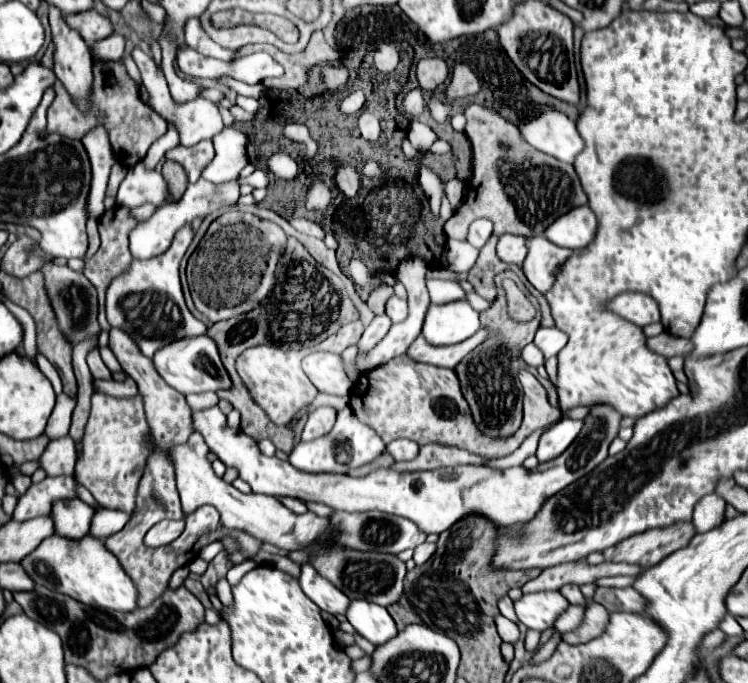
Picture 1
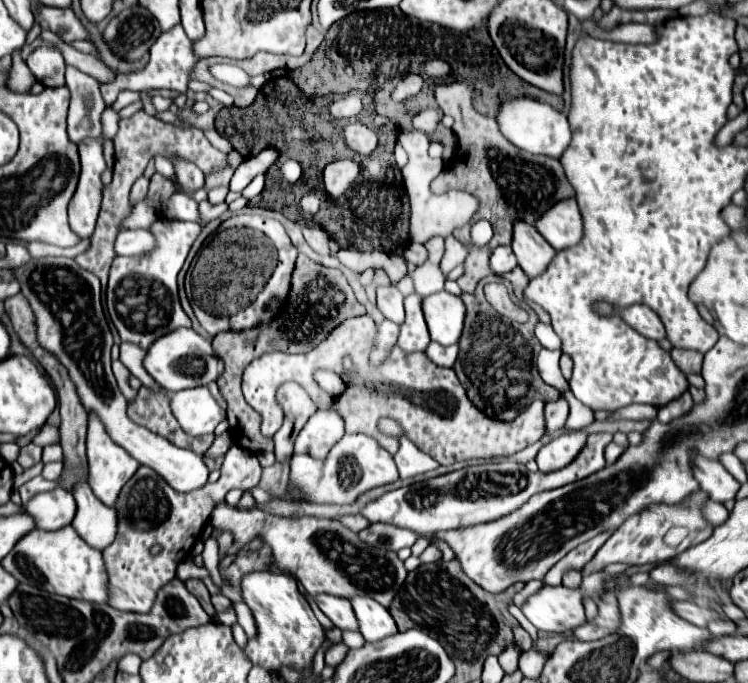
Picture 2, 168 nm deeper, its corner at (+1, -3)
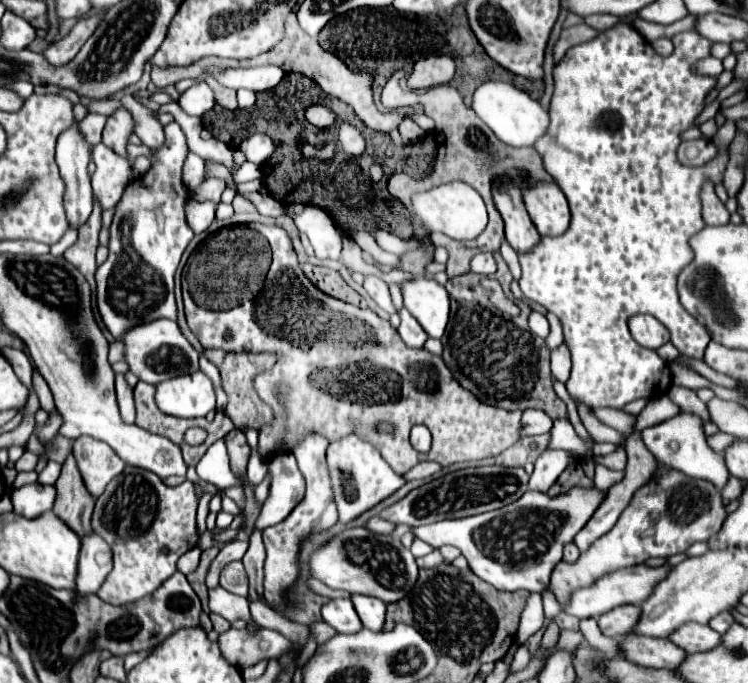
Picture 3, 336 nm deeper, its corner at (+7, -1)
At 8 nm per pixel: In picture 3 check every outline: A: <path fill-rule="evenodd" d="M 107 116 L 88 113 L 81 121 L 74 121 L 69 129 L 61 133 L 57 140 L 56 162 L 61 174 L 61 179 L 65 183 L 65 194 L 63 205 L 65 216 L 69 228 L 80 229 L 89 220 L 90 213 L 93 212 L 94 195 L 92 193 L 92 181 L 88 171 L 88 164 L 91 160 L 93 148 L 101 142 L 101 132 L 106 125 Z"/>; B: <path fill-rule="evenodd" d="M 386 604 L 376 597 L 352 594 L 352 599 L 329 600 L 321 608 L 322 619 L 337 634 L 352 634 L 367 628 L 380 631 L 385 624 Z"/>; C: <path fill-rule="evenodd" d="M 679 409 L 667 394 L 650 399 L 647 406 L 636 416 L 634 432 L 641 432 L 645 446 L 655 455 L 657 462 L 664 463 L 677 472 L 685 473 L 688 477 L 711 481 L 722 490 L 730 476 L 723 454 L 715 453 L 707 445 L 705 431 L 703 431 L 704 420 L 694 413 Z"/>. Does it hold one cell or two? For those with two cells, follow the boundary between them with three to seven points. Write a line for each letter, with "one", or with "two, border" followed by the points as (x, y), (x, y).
A: two, border (78, 122), (77, 130), (91, 152)
B: two, border (352, 599), (351, 602), (354, 610), (364, 627)
C: two, border (679, 412), (659, 422), (640, 431)

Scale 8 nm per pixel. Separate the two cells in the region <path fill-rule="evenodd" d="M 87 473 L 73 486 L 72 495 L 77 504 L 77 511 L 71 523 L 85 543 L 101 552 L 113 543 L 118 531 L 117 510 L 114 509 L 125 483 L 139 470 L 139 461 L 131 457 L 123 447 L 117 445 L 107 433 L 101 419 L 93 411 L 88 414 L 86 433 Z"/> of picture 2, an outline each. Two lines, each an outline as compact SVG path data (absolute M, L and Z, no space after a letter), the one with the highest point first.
M93 411L88 414L88 428L86 433L86 457L88 460L88 481L93 493L107 507L117 504L120 491L125 483L139 470L139 461L131 457L123 447L117 445L107 433L101 419Z
M85 473L73 486L77 511L71 523L85 543L101 552L113 543L118 531L117 510L107 507L93 493Z

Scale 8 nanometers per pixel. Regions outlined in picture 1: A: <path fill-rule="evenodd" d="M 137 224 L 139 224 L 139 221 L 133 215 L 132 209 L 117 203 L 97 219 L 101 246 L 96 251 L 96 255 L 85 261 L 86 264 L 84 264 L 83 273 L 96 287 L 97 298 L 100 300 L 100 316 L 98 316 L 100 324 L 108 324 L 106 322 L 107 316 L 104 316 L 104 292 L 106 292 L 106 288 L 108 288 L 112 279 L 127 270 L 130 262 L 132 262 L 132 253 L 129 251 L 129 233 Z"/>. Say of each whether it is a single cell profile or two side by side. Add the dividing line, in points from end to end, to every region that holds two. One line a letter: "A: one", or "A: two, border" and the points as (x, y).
A: one

